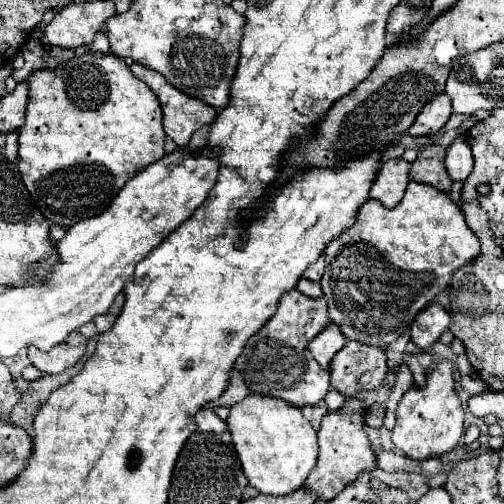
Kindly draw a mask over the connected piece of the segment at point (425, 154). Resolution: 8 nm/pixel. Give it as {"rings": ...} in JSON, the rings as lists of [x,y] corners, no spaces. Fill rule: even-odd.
{"rings":[[[439,144],[423,146],[417,160],[411,166],[409,178],[413,182],[431,184],[441,192],[449,192],[453,182],[445,170],[445,148]]]}

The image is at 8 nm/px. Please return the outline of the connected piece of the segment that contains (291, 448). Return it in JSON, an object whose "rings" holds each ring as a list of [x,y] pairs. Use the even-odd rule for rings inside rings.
{"rings":[[[251,394],[231,406],[227,428],[249,484],[261,494],[285,496],[299,490],[317,464],[317,432],[293,404]]]}

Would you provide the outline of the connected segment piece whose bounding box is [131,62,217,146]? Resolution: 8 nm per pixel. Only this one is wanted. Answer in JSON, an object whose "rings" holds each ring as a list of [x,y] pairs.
{"rings":[[[133,62],[133,64],[131,64],[131,70],[133,70],[133,74],[135,74],[139,80],[143,80],[143,82],[157,94],[157,98],[159,98],[159,102],[161,102],[161,108],[163,108],[165,134],[171,136],[177,146],[187,146],[187,142],[189,142],[189,138],[191,138],[191,134],[193,134],[195,130],[199,130],[203,124],[215,120],[215,116],[217,116],[217,110],[215,110],[215,108],[211,108],[209,104],[205,104],[205,102],[201,102],[201,100],[197,100],[197,98],[191,98],[191,96],[179,92],[179,90],[173,88],[159,72],[155,72],[155,70],[151,70],[151,68],[139,64],[139,62]]]}

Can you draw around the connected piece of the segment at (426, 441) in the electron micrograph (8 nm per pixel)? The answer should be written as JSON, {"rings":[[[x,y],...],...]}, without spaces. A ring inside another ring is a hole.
{"rings":[[[441,360],[427,376],[425,388],[413,386],[401,398],[397,408],[397,424],[393,428],[393,444],[399,450],[403,450],[405,456],[413,460],[427,460],[431,456],[443,456],[459,444],[465,432],[463,426],[465,410],[463,402],[457,398],[453,390],[453,374],[455,374],[453,364],[449,360]]]}

